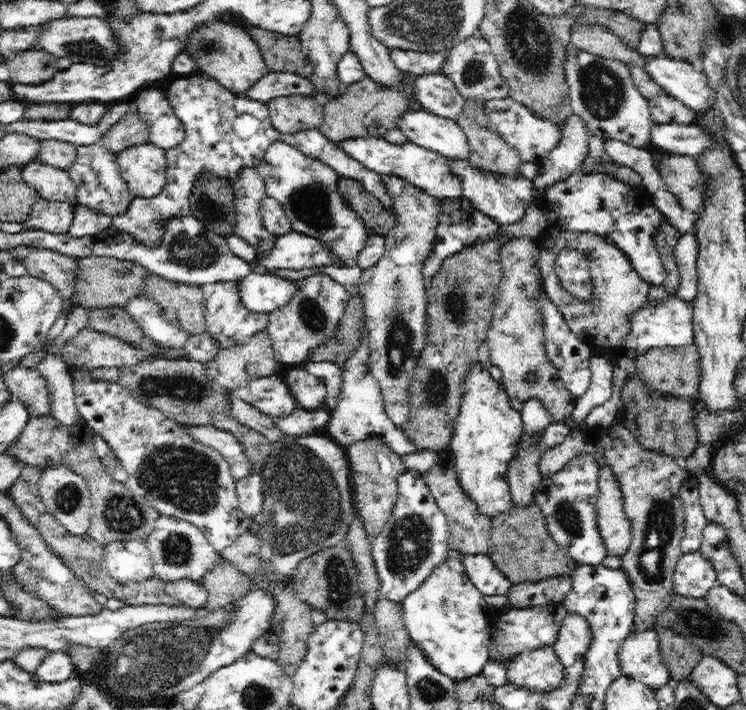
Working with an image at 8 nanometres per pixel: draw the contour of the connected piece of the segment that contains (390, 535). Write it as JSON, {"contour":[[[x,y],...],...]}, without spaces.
{"contour":[[[404,470],[397,476],[397,501],[381,534],[369,538],[374,566],[380,579],[381,598],[401,603],[414,592],[432,569],[452,557],[448,519],[436,505],[420,471]]]}

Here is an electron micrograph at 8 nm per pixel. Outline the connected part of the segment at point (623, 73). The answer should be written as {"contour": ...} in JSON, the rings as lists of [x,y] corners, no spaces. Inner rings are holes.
{"contour":[[[567,46],[565,81],[570,95],[573,114],[579,116],[596,136],[612,138],[646,148],[651,143],[649,100],[636,88],[629,68],[615,59],[602,59],[578,47]]]}

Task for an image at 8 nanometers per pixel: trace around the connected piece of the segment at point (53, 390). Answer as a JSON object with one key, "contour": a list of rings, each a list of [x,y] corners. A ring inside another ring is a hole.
{"contour":[[[59,353],[48,354],[35,369],[50,387],[49,414],[64,426],[74,426],[81,416],[75,404],[72,376]]]}

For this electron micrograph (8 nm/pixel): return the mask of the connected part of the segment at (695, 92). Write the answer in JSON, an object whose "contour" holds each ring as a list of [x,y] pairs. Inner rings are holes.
{"contour":[[[665,55],[647,60],[645,69],[666,94],[678,99],[696,114],[714,106],[715,94],[709,87],[707,76],[694,70],[693,63]]]}

